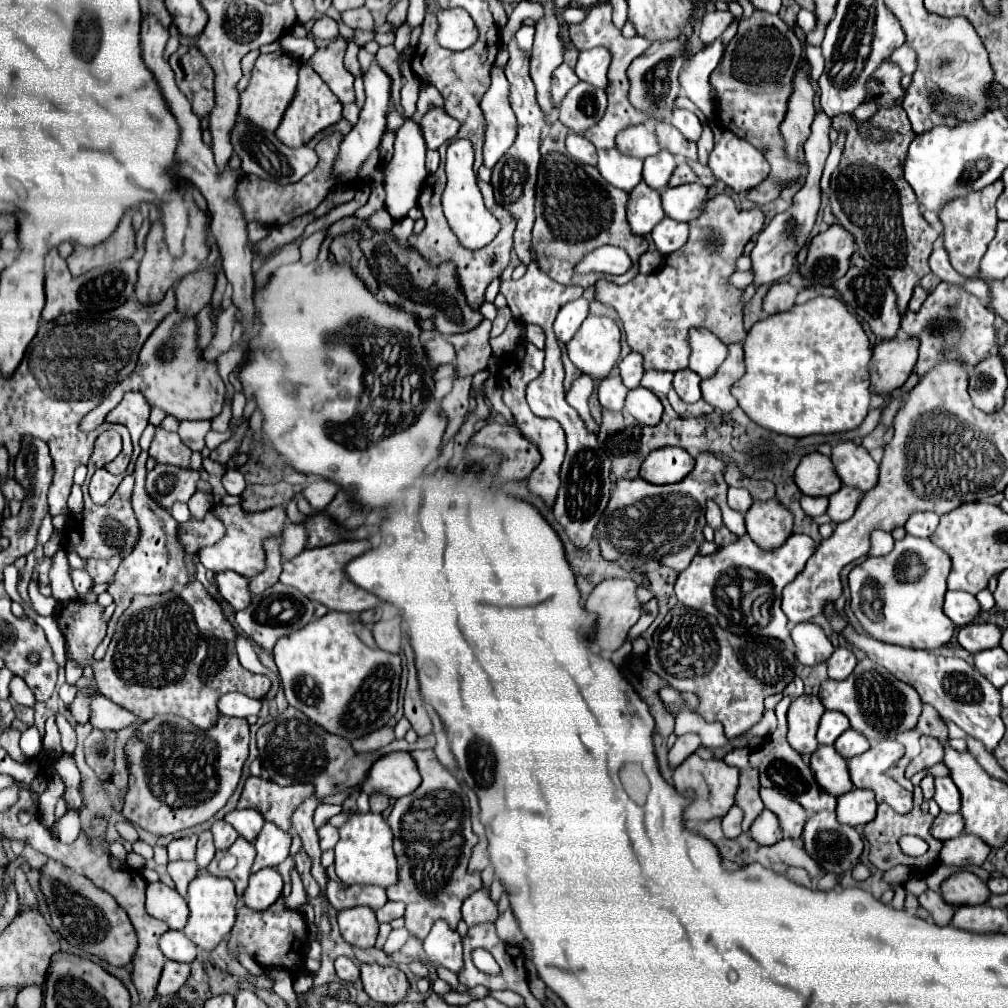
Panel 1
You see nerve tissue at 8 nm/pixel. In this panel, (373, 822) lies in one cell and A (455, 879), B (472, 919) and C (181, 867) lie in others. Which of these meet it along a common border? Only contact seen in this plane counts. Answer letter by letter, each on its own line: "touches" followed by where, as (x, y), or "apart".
A: touches (394, 853)
B: apart
C: apart

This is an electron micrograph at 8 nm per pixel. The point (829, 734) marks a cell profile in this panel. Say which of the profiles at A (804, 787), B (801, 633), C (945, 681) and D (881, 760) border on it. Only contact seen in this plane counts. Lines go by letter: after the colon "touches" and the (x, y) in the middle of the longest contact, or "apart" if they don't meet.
A: apart
B: apart
C: apart
D: apart

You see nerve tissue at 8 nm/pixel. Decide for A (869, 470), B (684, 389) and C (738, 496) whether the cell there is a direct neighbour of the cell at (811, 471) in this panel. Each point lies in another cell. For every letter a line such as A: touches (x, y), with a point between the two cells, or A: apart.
A: touches (835, 470)
B: apart
C: apart

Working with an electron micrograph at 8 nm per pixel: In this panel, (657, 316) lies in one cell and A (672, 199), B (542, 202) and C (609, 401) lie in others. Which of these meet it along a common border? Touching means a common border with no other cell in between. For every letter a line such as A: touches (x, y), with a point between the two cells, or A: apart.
A: touches (700, 213)
B: touches (614, 282)
C: apart

